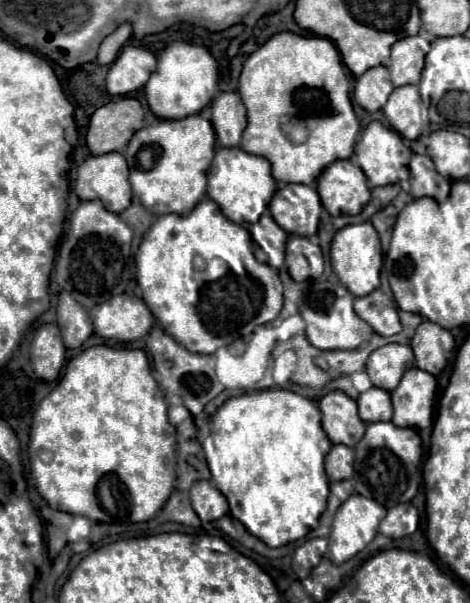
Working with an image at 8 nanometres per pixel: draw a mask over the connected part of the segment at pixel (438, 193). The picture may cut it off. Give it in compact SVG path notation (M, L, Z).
M413 154L411 156L411 164L409 164L409 182L411 182L411 196L413 198L435 198L437 202L445 202L450 190L451 182L439 176L439 172L435 170L433 162L429 156L419 156Z

